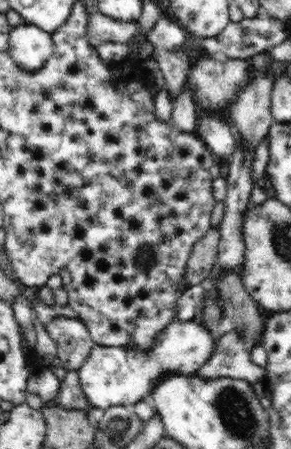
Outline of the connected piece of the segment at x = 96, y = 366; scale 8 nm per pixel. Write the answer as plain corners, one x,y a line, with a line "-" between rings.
175,320
157,334
155,346
149,350
95,344
83,366
77,370
83,393
92,408
103,411
111,406
135,405
149,397
153,386
169,371
186,376
199,371
211,358
217,341
205,323

